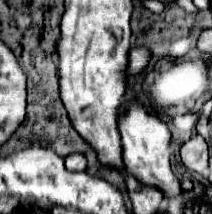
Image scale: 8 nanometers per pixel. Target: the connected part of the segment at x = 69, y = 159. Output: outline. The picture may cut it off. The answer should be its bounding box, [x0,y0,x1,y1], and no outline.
[65,153,87,171]

